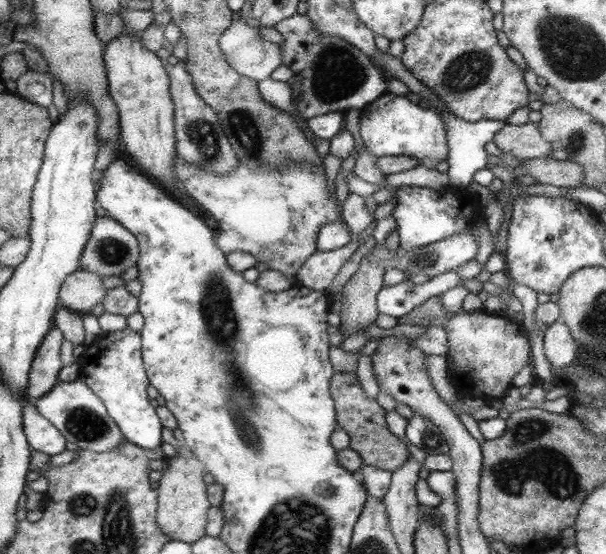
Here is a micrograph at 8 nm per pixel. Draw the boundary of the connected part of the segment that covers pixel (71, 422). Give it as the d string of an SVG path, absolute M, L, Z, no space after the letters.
M80 378L73 382L57 383L32 404L43 418L53 423L66 441L72 442L78 449L109 452L123 442L123 435L117 424L108 416L102 402Z

